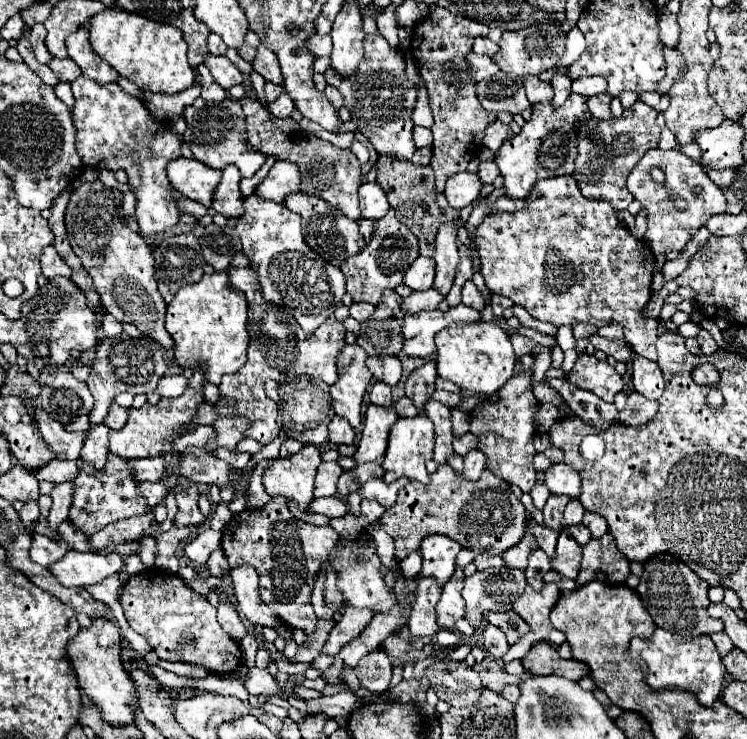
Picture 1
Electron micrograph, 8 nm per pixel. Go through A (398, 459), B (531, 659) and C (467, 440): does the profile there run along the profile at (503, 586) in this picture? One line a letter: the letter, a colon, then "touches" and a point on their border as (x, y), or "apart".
A: apart
B: apart
C: apart

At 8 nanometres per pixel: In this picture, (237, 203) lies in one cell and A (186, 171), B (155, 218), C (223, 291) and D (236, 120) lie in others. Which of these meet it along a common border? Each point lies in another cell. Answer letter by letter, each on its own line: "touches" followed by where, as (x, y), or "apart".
A: touches (217, 186)
B: apart
C: apart
D: touches (237, 168)

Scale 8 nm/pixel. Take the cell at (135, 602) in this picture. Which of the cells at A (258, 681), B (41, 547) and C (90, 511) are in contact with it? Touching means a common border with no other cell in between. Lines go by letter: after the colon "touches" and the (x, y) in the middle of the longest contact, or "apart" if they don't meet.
A: touches (237, 669)
B: apart
C: apart

